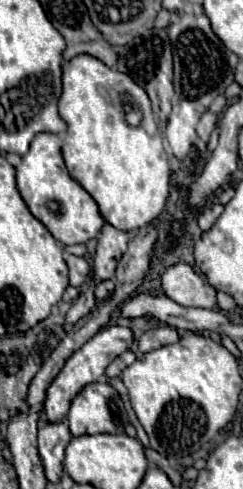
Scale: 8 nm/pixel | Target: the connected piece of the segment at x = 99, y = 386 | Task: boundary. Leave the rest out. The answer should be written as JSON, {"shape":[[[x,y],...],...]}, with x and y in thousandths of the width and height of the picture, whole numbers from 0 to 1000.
{"shape":[[[444,781],[362,785],[305,818],[280,843],[296,892],[337,888],[502,888],[527,847],[494,806]]]}

